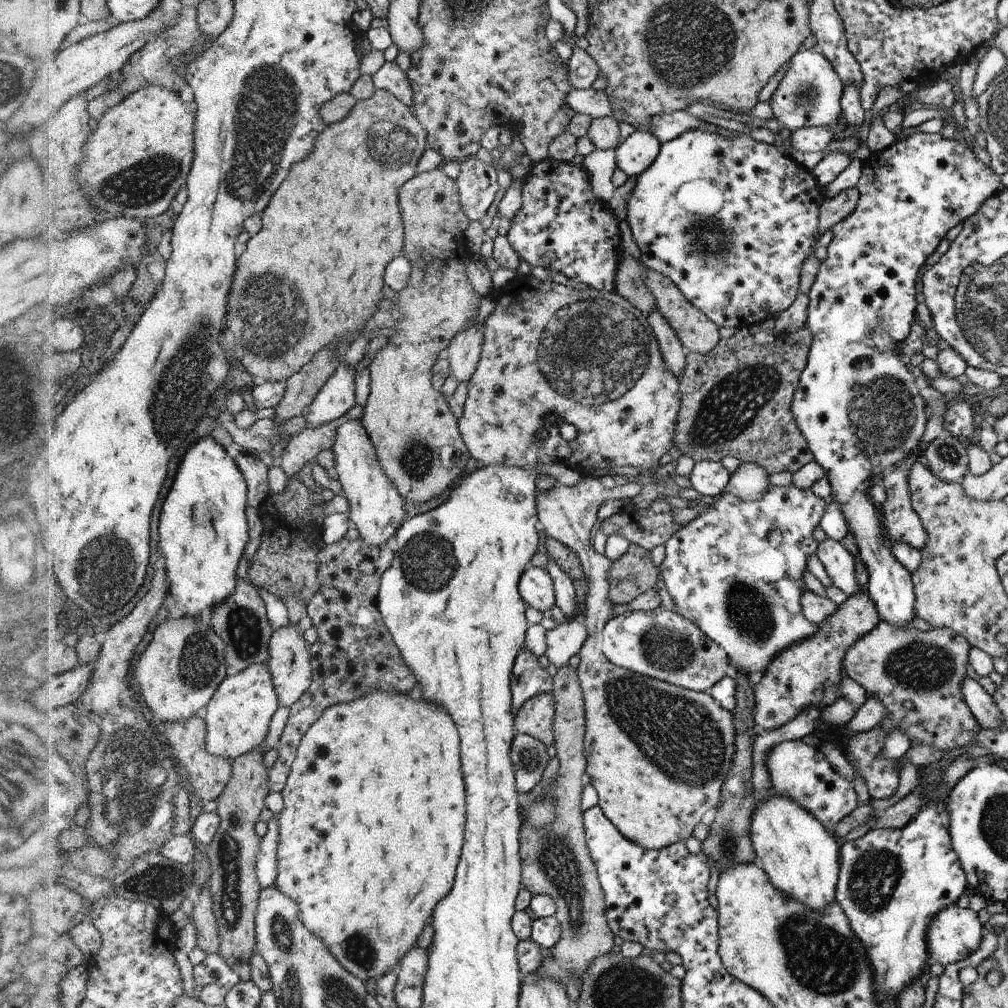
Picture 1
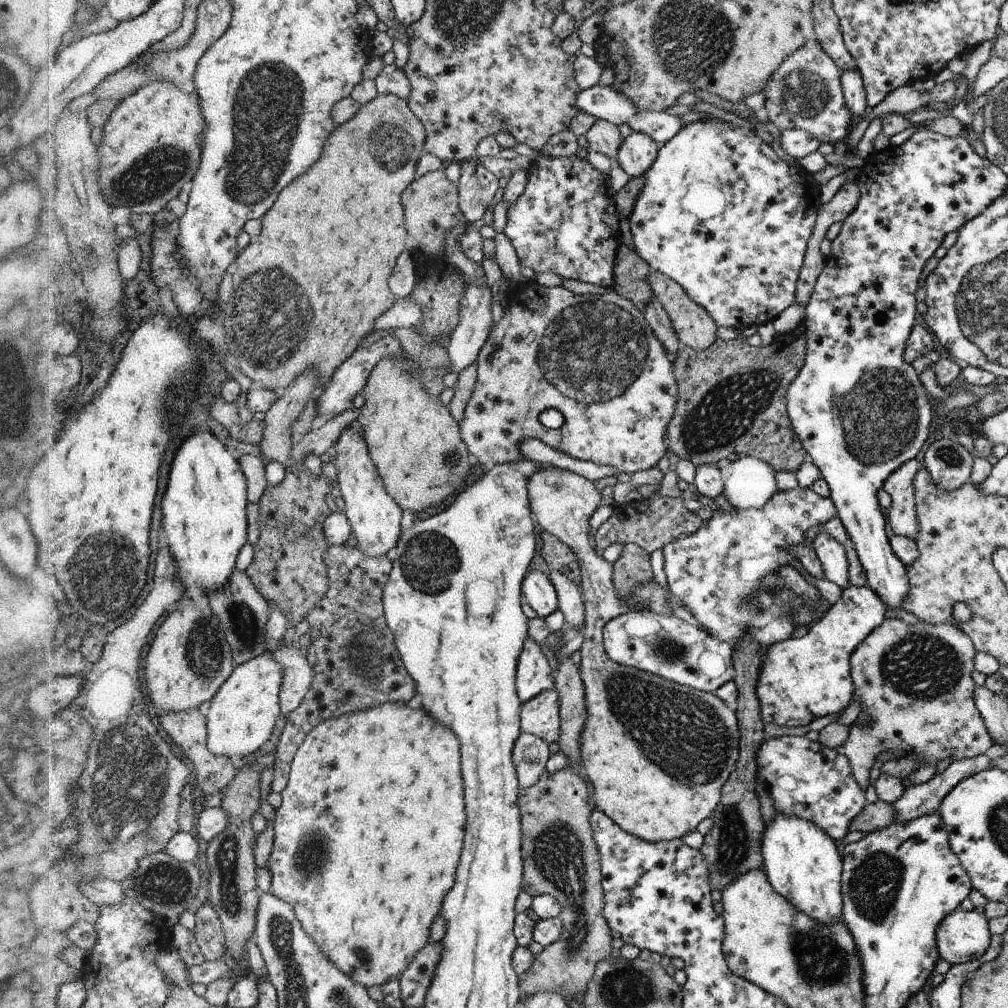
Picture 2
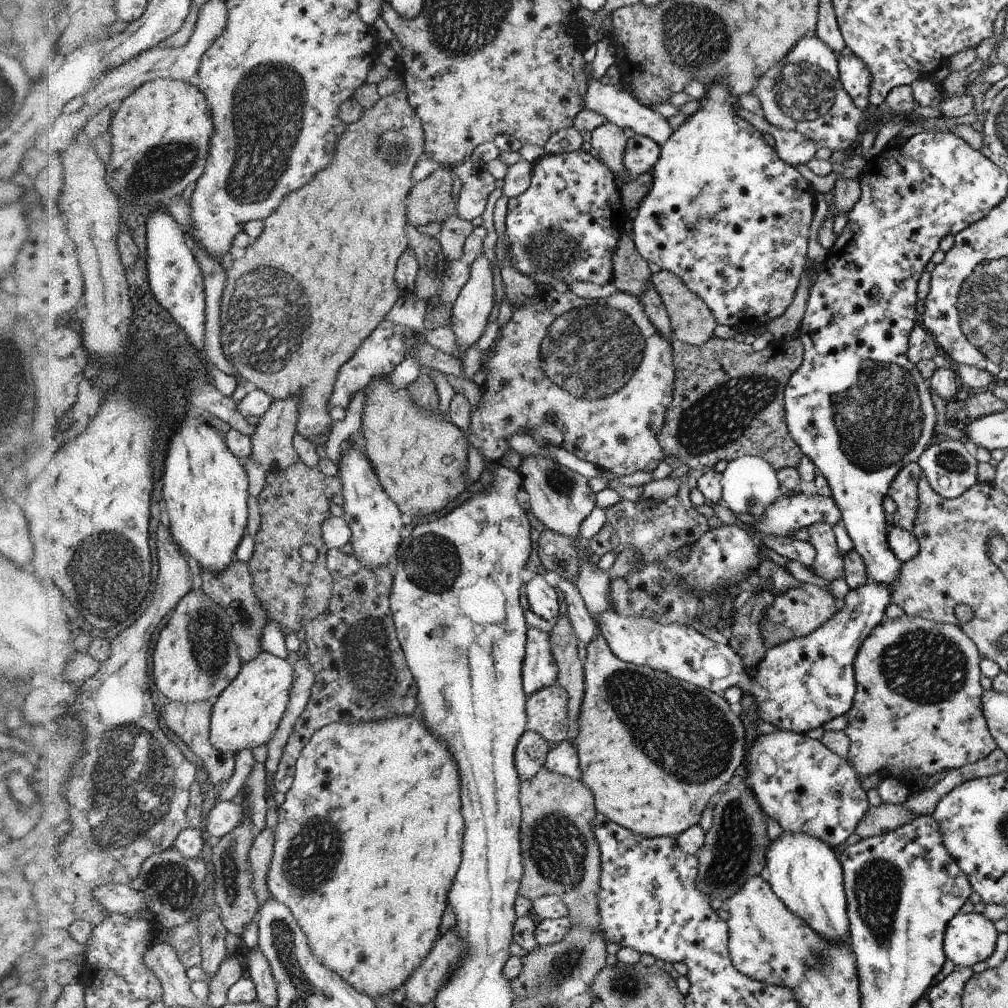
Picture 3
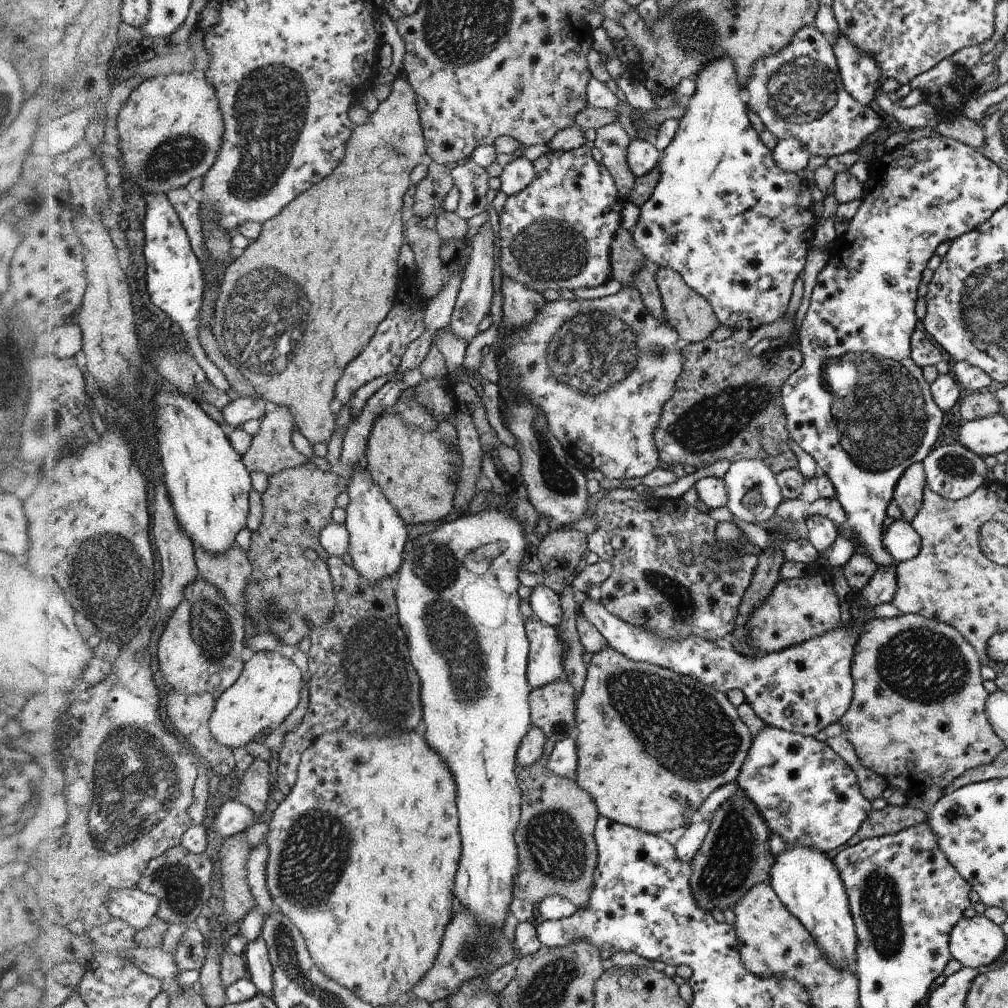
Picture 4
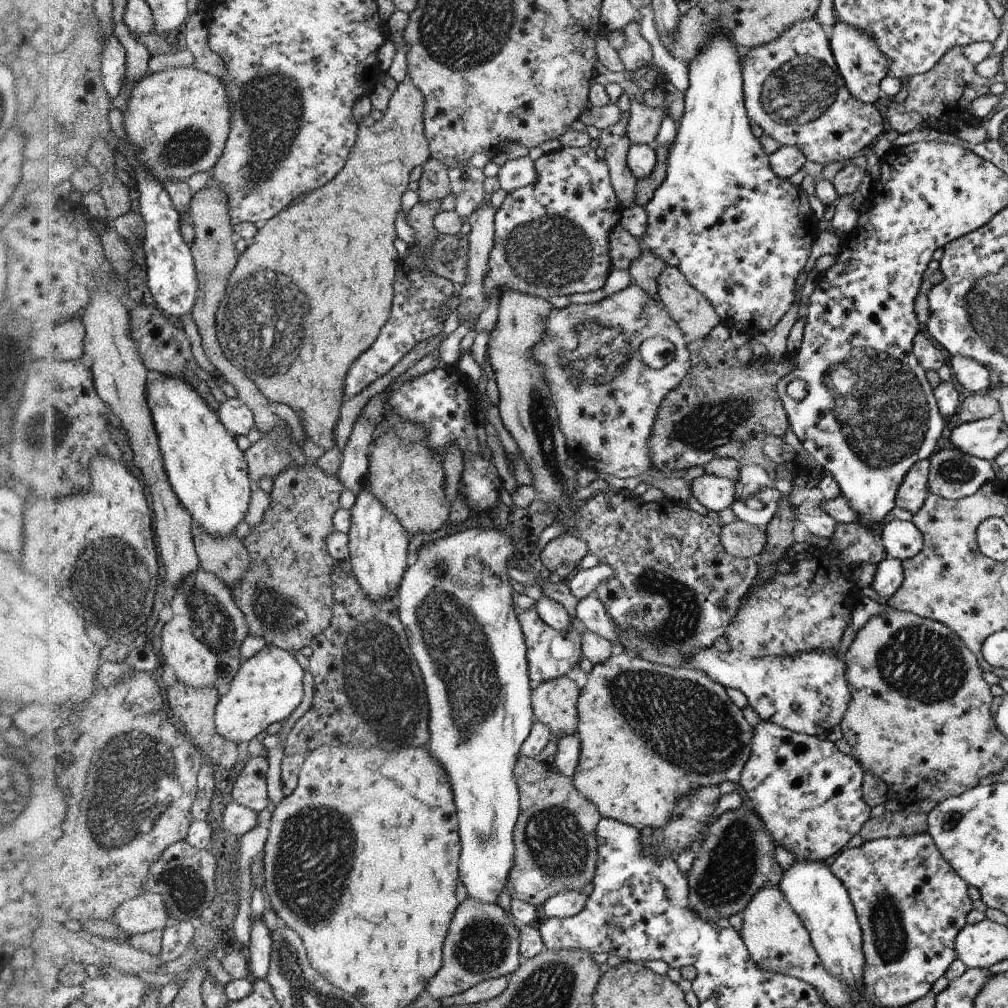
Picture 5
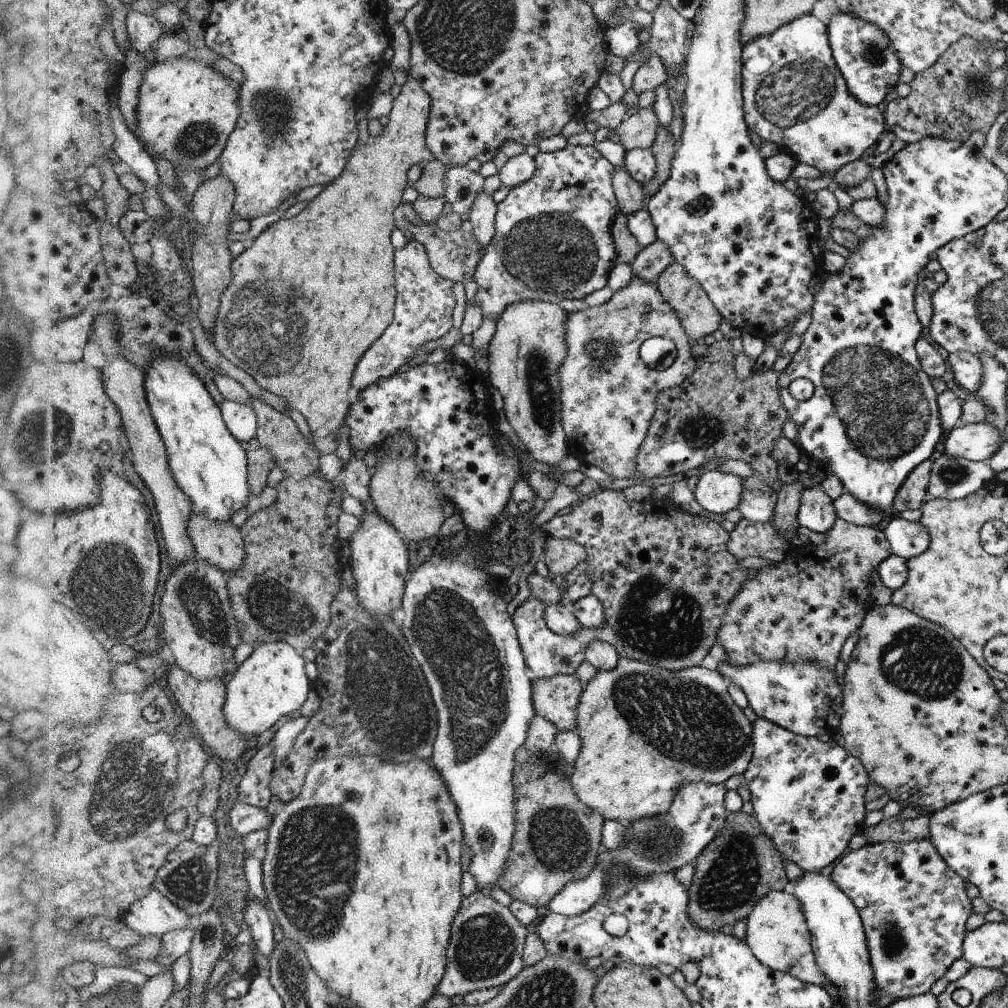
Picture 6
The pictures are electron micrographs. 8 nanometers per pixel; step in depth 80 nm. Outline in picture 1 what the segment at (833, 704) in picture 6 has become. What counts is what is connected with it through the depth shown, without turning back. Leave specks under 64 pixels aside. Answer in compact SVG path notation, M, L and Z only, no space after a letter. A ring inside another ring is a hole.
M860 589L837 606L837 609L818 626L819 630L811 639L793 644L780 656L776 656L763 672L763 679L756 687L756 711L759 714L755 719L757 728L760 731L777 729L794 720L802 711L810 708L824 709L834 704L838 698L843 698L842 668L847 652L864 635L874 630L881 620L882 617L869 592ZM663 606L649 611L628 609L626 612L612 617L603 628L602 641L604 656L616 666L691 691L710 692L716 683L730 674L726 649L708 637L699 625L680 614L665 610Z

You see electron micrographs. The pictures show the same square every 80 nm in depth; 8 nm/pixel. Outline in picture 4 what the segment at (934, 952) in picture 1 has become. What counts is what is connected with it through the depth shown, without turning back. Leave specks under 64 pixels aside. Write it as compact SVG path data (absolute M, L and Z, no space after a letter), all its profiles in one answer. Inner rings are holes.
M985 915L959 920L950 936L952 955L964 967L986 969L1006 950L1006 936Z

